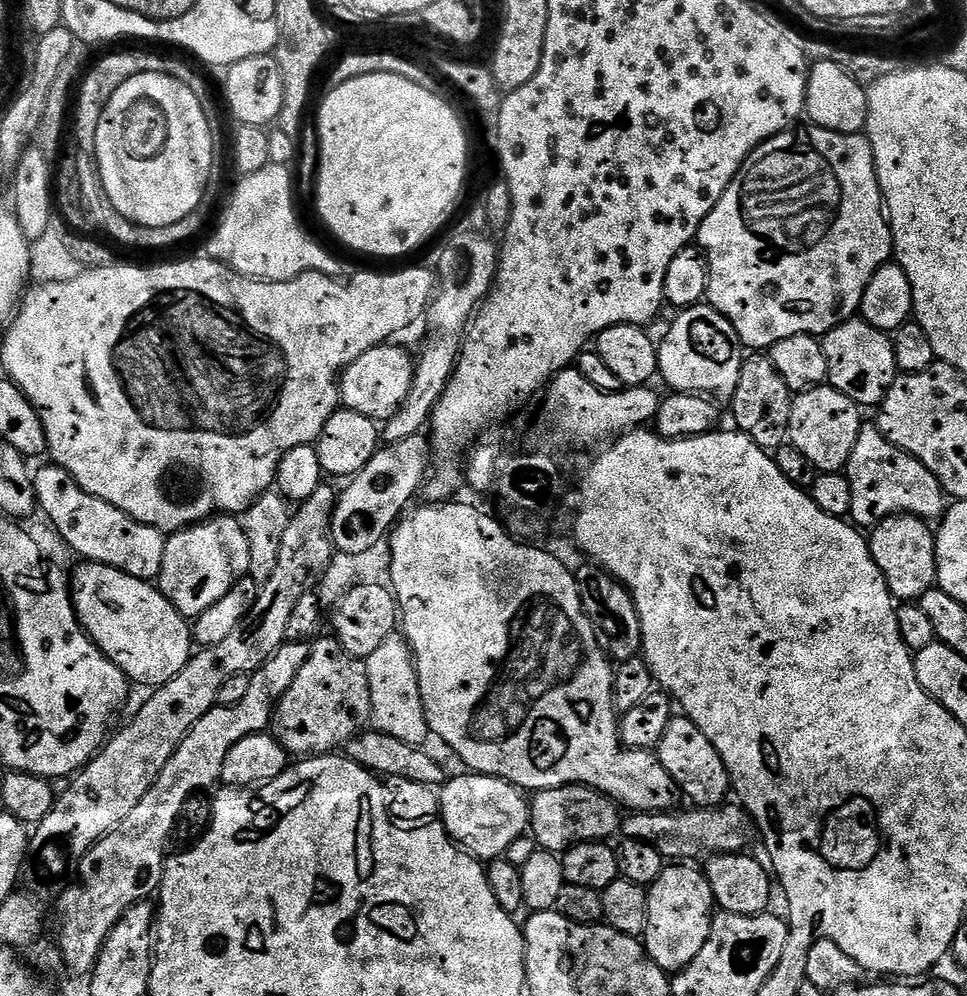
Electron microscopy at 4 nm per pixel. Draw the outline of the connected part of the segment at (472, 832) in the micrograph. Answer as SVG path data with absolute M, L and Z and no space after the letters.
M463 774L445 779L440 793L439 819L448 831L448 835L456 841L457 845L468 855L476 857L481 862L491 862L503 857L510 842L518 842L518 838L525 835L530 828L530 800L525 789L506 782L497 776L482 776L479 774Z

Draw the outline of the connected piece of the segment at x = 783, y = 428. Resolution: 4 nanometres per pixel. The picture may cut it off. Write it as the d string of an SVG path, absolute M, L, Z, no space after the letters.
M756 354L745 359L742 366L742 378L738 378L736 393L732 395L730 407L736 419L735 427L745 432L759 448L775 450L789 443L788 427L790 426L790 410L794 393L782 382L782 374L772 365L771 359L764 354Z

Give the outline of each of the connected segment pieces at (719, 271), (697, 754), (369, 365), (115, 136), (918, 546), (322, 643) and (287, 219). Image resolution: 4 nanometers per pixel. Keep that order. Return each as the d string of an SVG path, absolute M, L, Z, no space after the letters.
M797 127L795 130L779 132L765 144L759 144L749 154L748 160L741 166L739 174L730 182L730 186L722 194L722 198L716 203L714 210L710 210L710 214L700 227L698 244L708 262L707 303L732 323L734 330L738 330L738 338L748 350L771 349L772 345L782 342L782 338L794 338L795 336L820 338L830 329L837 328L844 321L853 319L860 311L860 304L863 302L863 295L866 294L867 284L874 278L875 272L884 264L889 263L894 256L892 226L888 223L884 195L880 193L874 154L867 135L847 136L825 128L807 127Z
M673 715L666 734L662 734L658 755L666 774L670 774L670 778L683 795L685 792L696 803L693 805L697 809L719 808L729 799L732 780L728 777L718 750L712 745L710 738L706 738L706 734L702 734L702 730L698 730L698 726L694 726L694 722L687 716Z
M389 342L366 350L362 358L344 369L340 377L340 398L347 411L357 412L377 422L387 422L404 405L412 389L416 365L413 358L394 345Z
M138 74L134 78L130 78L130 82L122 82L122 86L118 86L118 90L114 90L96 131L94 164L97 164L95 167L98 169L100 186L104 189L108 200L118 210L118 214L125 216L133 224L141 224L147 228L165 228L189 219L195 213L192 211L203 202L204 191L208 188L208 179L212 176L212 163L216 160L216 144L212 141L212 124L208 121L208 116L204 113L204 104L200 100L203 99L194 90L190 90L188 84L170 78L166 74Z
M891 516L871 529L867 541L874 562L878 562L878 570L882 570L897 601L919 601L922 594L937 587L936 537L929 521L921 520L919 516Z
M320 638L312 644L306 666L276 704L271 731L293 757L311 758L343 749L349 740L369 727L372 719L370 682L363 659L351 656L339 640Z
M269 163L268 167L241 179L241 184L237 186L236 193L208 244L207 255L252 280L290 281L303 272L321 272L323 276L343 277L343 266L318 241L311 240L304 233L304 228L296 217L296 204L292 201L292 176L288 172L291 171L283 164Z

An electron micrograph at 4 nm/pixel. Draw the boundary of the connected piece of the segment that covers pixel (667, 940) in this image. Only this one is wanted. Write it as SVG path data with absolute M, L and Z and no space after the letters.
M668 866L662 875L648 888L648 917L646 918L646 930L642 937L644 951L648 957L663 972L675 974L681 972L694 958L698 958L698 950L706 946L710 938L710 930L714 919L714 911L717 907L716 899L712 897L710 882L703 871L696 866Z

